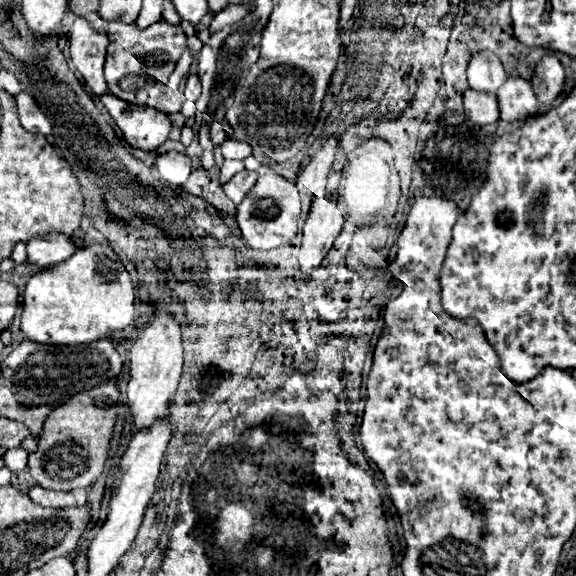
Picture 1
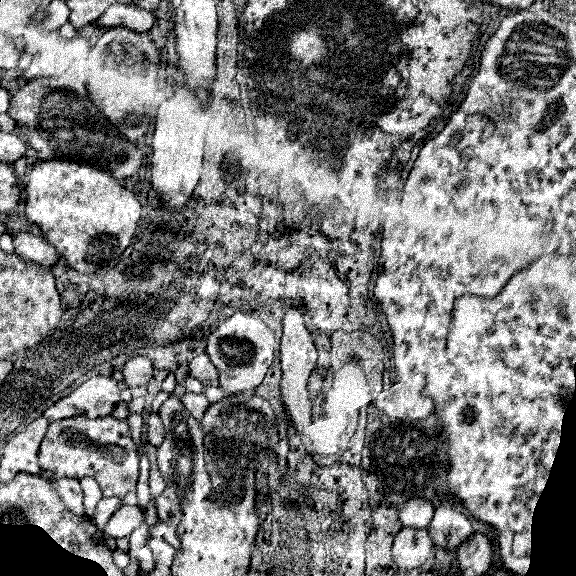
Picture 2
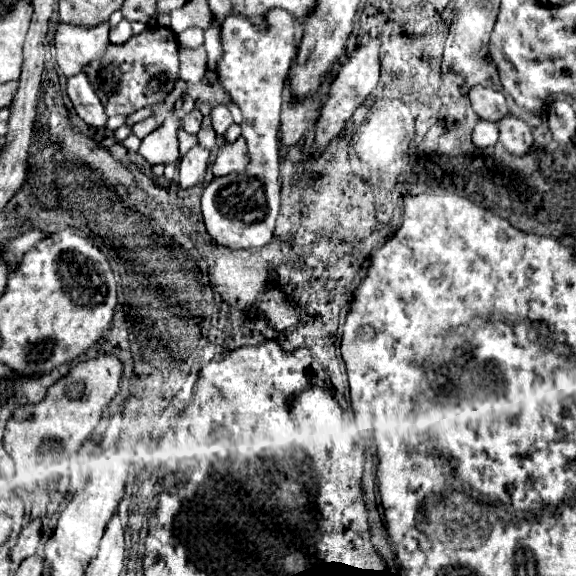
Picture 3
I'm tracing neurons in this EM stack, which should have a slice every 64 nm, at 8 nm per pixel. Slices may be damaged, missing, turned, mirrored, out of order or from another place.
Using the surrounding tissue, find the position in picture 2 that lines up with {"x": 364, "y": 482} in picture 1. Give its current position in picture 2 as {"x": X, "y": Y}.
{"x": 422, "y": 123}

